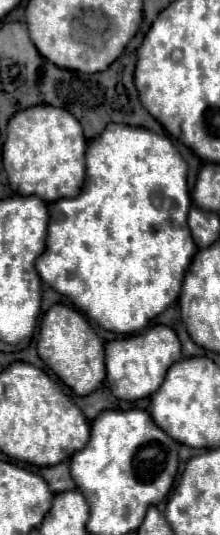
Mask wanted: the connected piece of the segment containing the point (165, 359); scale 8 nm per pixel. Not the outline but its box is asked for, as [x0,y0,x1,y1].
[105,324,181,400]

